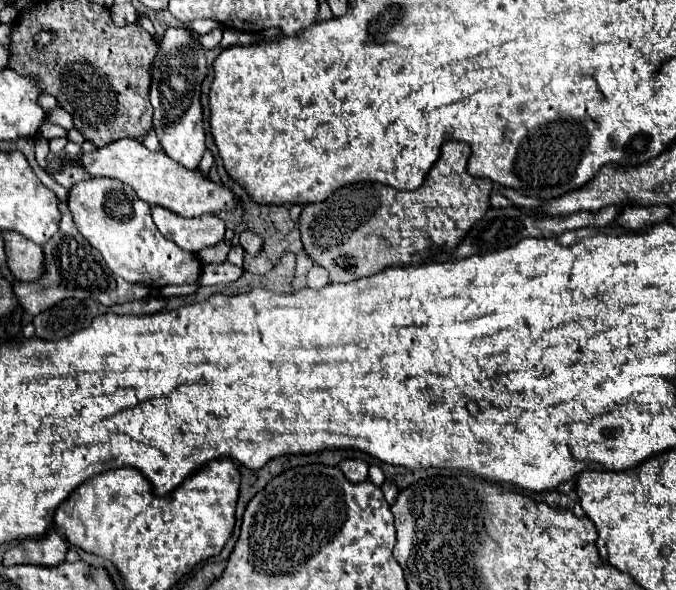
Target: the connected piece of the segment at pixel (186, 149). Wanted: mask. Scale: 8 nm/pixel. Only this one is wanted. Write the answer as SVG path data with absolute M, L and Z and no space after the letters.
M166 28L150 66L150 102L154 106L154 130L160 138L162 150L184 168L196 168L206 150L200 102L200 88L206 74L208 62L204 46L200 44L200 36L194 30Z

